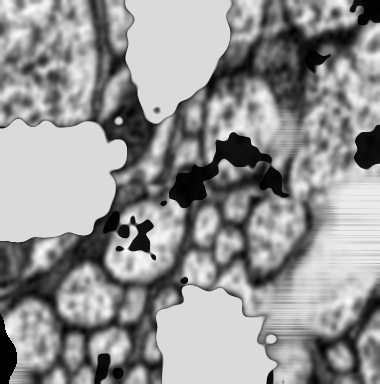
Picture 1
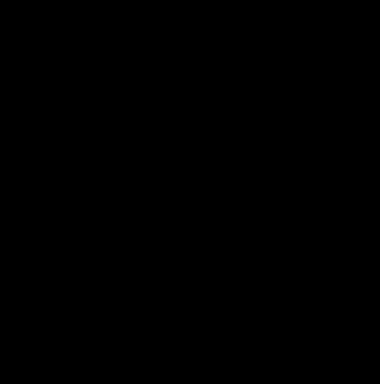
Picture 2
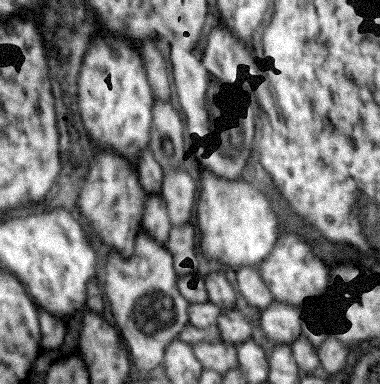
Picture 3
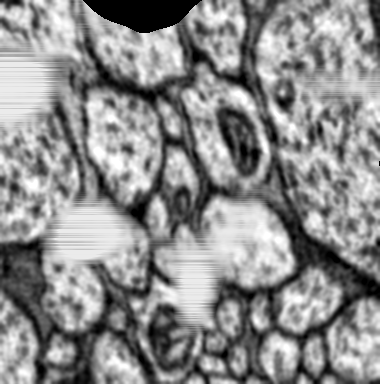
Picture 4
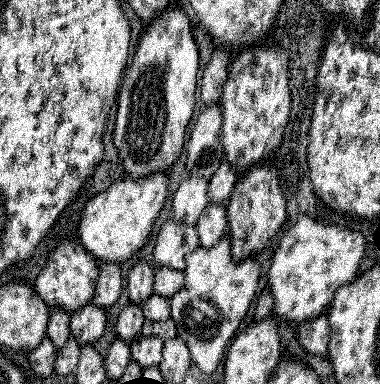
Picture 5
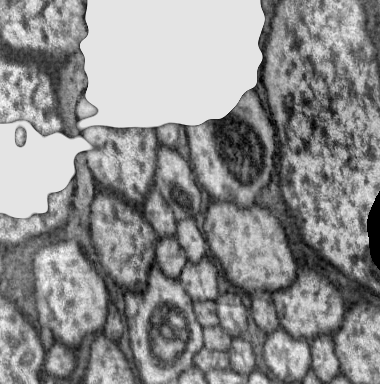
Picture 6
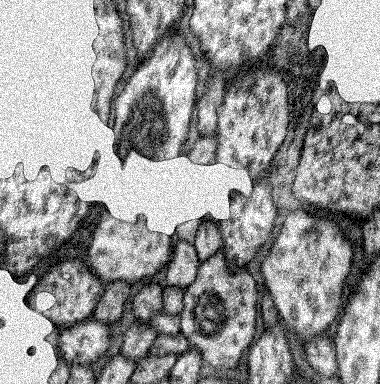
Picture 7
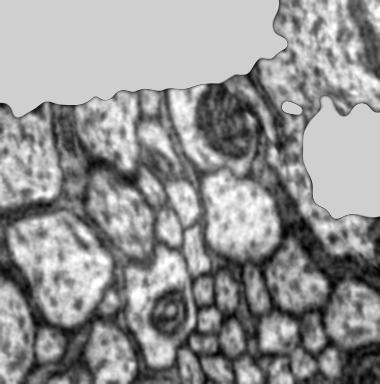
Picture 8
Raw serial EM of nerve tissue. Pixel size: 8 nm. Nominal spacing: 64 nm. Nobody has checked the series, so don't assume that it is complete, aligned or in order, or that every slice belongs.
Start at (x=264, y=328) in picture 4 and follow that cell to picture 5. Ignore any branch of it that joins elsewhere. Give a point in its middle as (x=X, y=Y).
(x=108, y=288)

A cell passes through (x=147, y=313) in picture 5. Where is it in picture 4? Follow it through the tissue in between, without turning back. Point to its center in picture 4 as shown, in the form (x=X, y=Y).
(x=216, y=344)

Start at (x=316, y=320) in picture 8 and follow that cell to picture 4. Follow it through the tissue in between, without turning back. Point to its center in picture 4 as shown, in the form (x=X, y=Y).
(x=313, y=359)

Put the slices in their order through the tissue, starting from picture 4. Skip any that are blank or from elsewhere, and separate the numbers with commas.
4, 6, 1, 7, 8, 3, 5

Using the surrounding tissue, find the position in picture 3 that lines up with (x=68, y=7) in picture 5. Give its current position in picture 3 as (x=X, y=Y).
(x=320, y=15)

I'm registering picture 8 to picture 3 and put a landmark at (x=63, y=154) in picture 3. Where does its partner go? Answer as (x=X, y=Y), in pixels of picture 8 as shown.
(x=61, y=155)

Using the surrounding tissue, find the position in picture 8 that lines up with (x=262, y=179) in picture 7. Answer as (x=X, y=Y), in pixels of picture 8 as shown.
(x=94, y=171)

